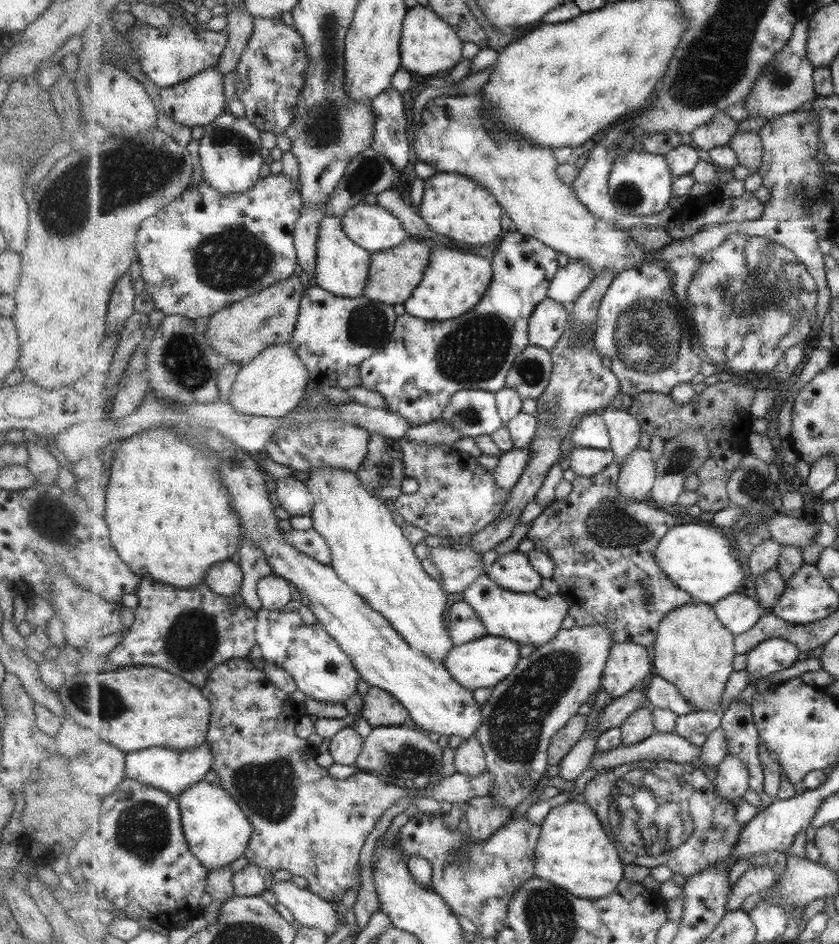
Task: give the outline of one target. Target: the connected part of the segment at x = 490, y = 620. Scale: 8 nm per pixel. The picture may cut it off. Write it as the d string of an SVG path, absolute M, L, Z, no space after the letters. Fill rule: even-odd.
M487 573L472 582L464 592L464 600L479 615L489 635L513 639L521 646L535 645L537 648L558 635L563 620L570 613L568 600L560 594L540 598L534 593L517 593L499 586Z

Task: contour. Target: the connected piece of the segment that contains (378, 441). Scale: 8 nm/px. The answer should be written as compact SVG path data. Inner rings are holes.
M379 433L370 435L367 458L356 472L362 485L391 507L403 495L401 486L407 478L400 441Z

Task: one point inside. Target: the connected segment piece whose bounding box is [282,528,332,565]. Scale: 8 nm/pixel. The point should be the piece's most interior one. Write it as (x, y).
(310, 542)

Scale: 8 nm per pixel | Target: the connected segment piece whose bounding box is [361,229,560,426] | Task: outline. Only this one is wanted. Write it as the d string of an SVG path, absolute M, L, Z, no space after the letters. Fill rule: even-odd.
M511 229L504 235L501 242L498 243L498 247L495 253L492 255L491 260L493 263L494 276L492 285L489 286L489 291L485 294L485 297L481 299L481 302L468 313L461 315L459 318L454 318L446 321L432 321L424 318L417 318L405 312L403 315L399 315L396 322L396 329L394 330L392 341L387 346L378 351L373 357L369 358L363 365L361 365L361 378L362 386L369 390L376 390L380 392L387 401L388 408L391 412L404 416L410 420L411 426L419 426L420 424L427 424L428 422L435 422L444 416L447 405L452 401L453 395L460 391L468 390L486 390L489 392L498 393L499 390L505 388L508 381L509 371L513 368L517 358L521 353L527 349L530 345L530 318L535 312L537 305L548 299L549 288L557 275L559 268L559 262L557 258L559 253L553 248L546 246L538 239L529 237L527 235L521 235L519 232Z

